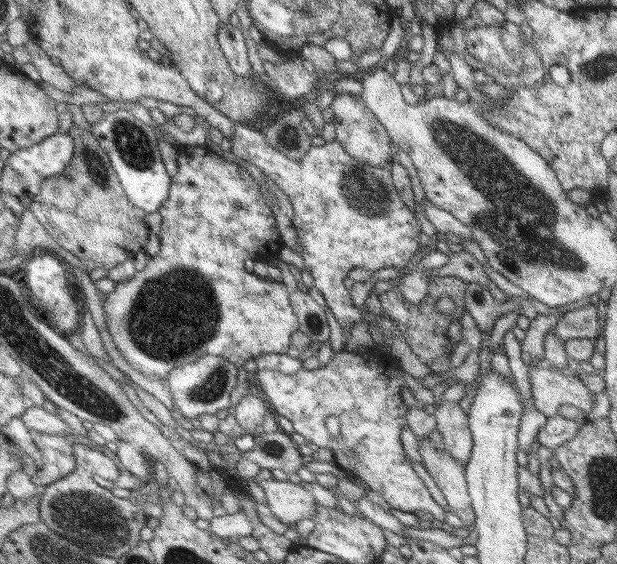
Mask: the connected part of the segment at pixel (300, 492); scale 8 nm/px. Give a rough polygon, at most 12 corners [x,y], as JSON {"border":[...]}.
{"border":[[260,481],[267,506],[285,526],[309,519],[315,498],[303,485]]}

